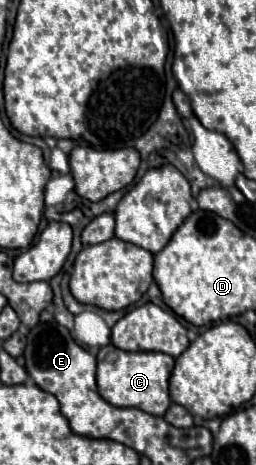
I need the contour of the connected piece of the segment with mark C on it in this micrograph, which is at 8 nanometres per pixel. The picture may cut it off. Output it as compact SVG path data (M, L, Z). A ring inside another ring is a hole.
M106 345L98 351L96 383L98 393L114 407L138 407L150 415L164 415L170 407L168 377L174 367L174 357L154 351L122 351L114 345Z

